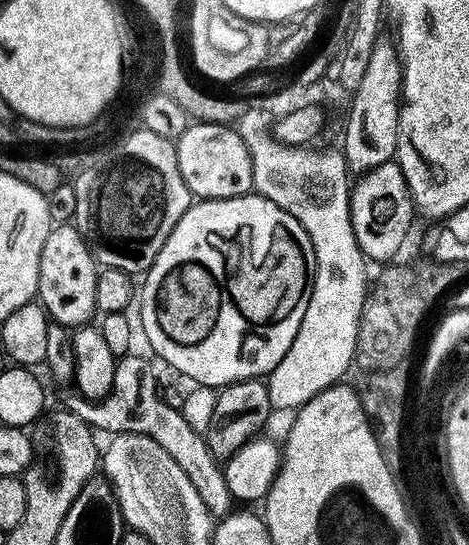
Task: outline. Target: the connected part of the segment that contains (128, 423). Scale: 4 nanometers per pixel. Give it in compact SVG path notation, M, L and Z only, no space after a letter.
M123 355L116 360L114 385L104 399L88 399L82 394L71 393L65 397L63 406L82 417L82 421L86 421L97 432L108 431L109 436L138 433L158 441L158 445L162 445L162 449L166 449L166 453L178 461L182 473L190 477L209 513L213 517L231 514L234 511L234 500L226 485L223 466L210 453L203 434L188 423L182 411L164 403L156 388L156 375L150 364L147 358Z

